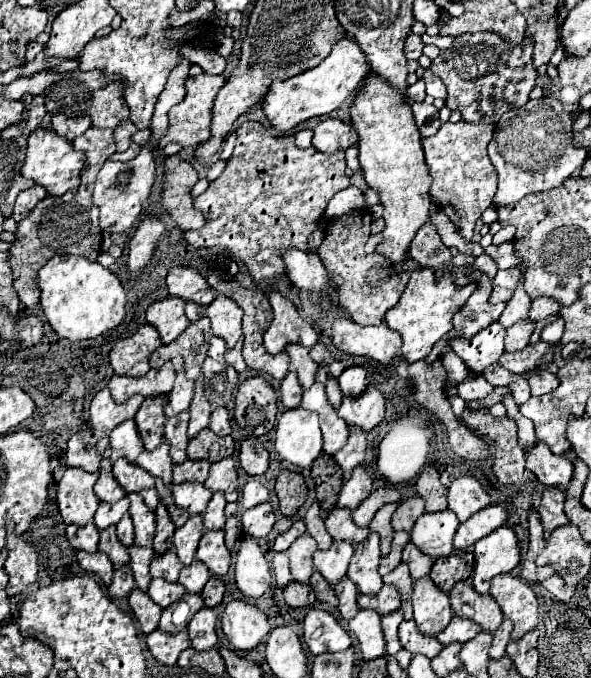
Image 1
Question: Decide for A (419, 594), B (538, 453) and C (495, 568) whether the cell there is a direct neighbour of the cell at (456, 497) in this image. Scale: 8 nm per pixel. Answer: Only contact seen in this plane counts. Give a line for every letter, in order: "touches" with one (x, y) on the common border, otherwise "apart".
A: apart
B: apart
C: apart

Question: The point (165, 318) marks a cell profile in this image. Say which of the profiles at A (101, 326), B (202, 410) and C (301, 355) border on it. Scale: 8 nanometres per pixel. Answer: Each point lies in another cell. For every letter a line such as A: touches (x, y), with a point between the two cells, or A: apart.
A: apart
B: apart
C: apart

